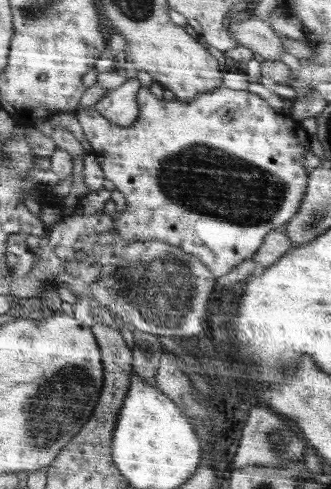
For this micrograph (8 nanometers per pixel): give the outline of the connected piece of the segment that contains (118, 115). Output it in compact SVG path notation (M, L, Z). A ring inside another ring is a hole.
M137 77L128 79L121 87L109 93L101 102L96 104L107 118L121 126L131 126L140 114L135 102L135 94L139 94L141 82Z

